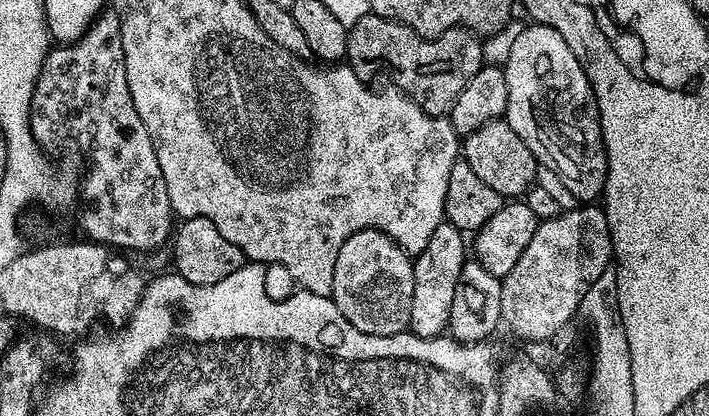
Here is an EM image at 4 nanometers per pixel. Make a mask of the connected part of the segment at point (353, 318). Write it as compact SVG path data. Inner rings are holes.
M377 228L358 230L338 250L332 300L344 317L366 334L393 336L405 331L410 322L410 302L414 302L413 263L413 257L403 252L386 233Z

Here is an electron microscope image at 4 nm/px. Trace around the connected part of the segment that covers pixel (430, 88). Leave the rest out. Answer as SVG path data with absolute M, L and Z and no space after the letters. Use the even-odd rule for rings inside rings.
M363 16L356 25L348 30L348 67L358 74L358 78L365 82L372 82L375 76L385 76L387 83L399 92L405 92L411 100L426 114L447 117L451 113L454 102L458 102L458 94L466 90L466 82L478 74L478 70L485 65L483 58L483 43L481 37L466 28L451 28L440 36L419 36L410 26L399 24L396 20L387 20L381 16Z

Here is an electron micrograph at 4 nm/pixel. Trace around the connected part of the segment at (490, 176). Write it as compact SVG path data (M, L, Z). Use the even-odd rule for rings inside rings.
M507 119L491 120L486 122L474 134L463 137L462 140L462 158L494 190L501 198L520 198L528 187L536 184L537 163L530 146L514 134L514 130L508 125Z

